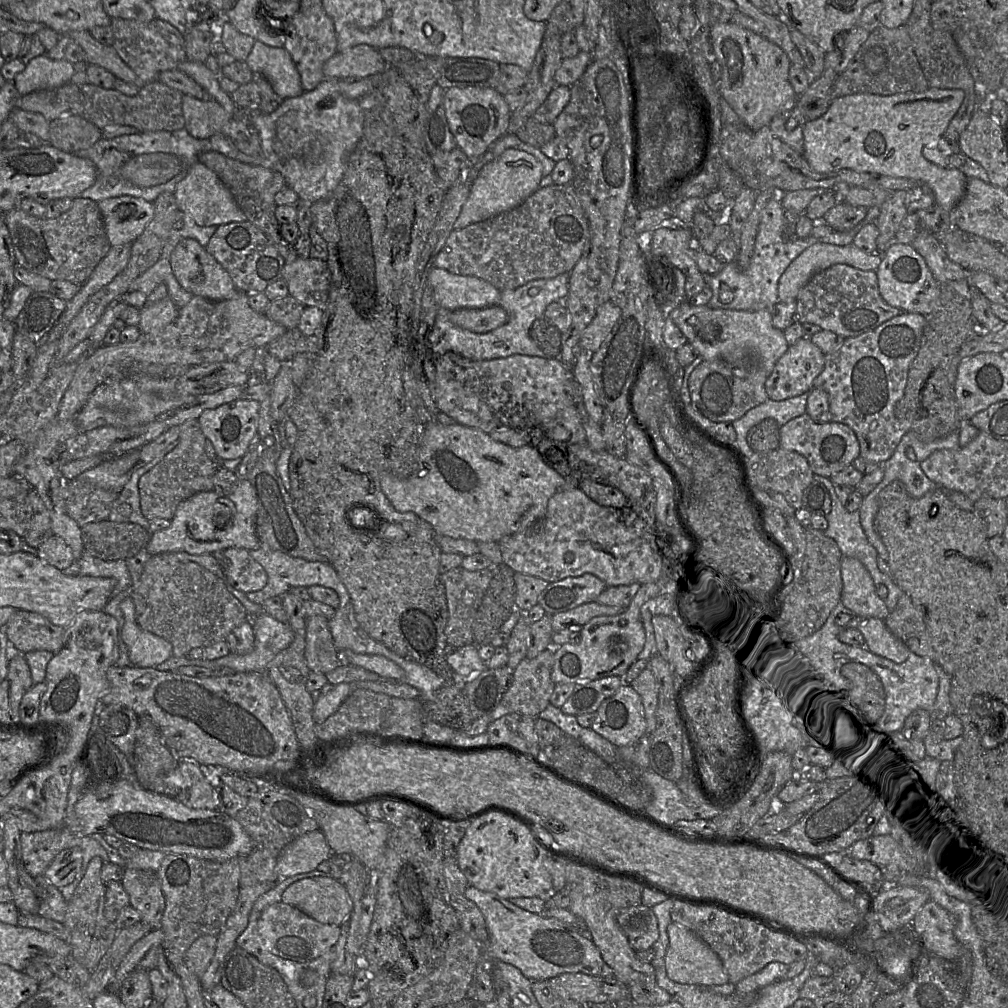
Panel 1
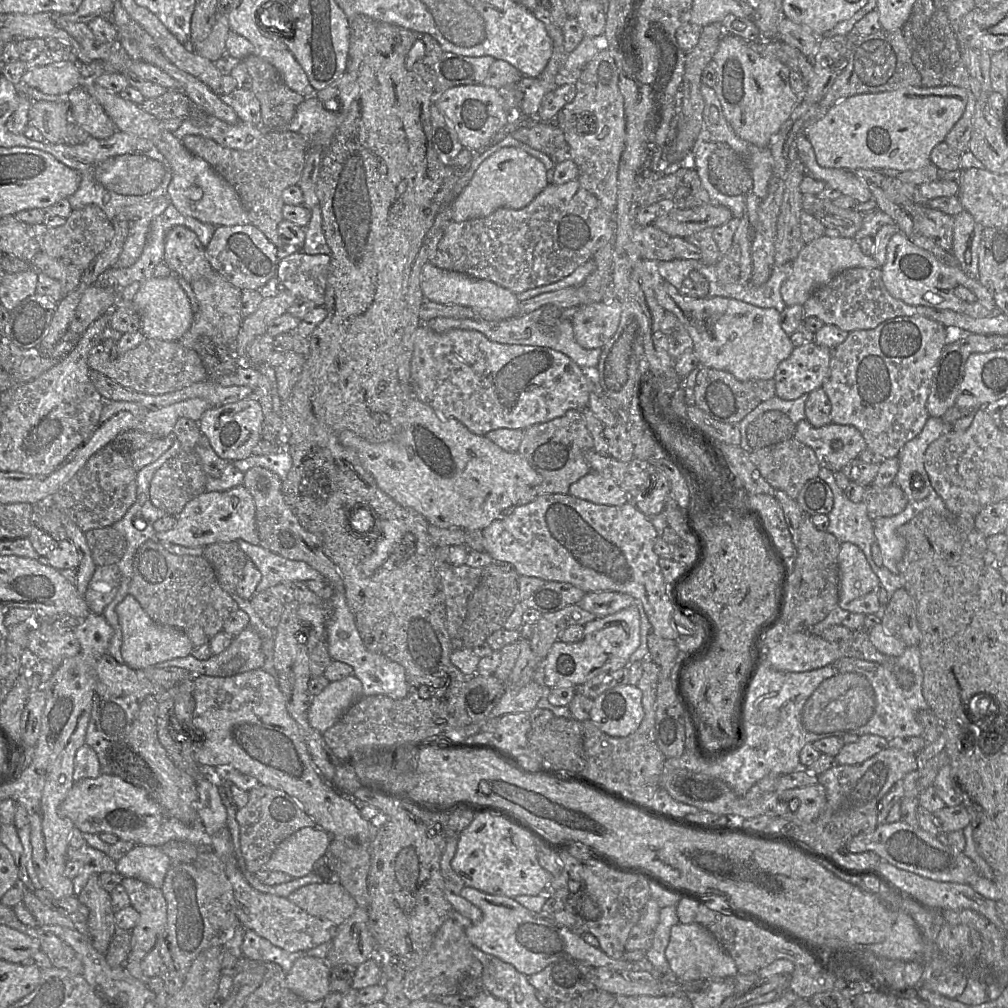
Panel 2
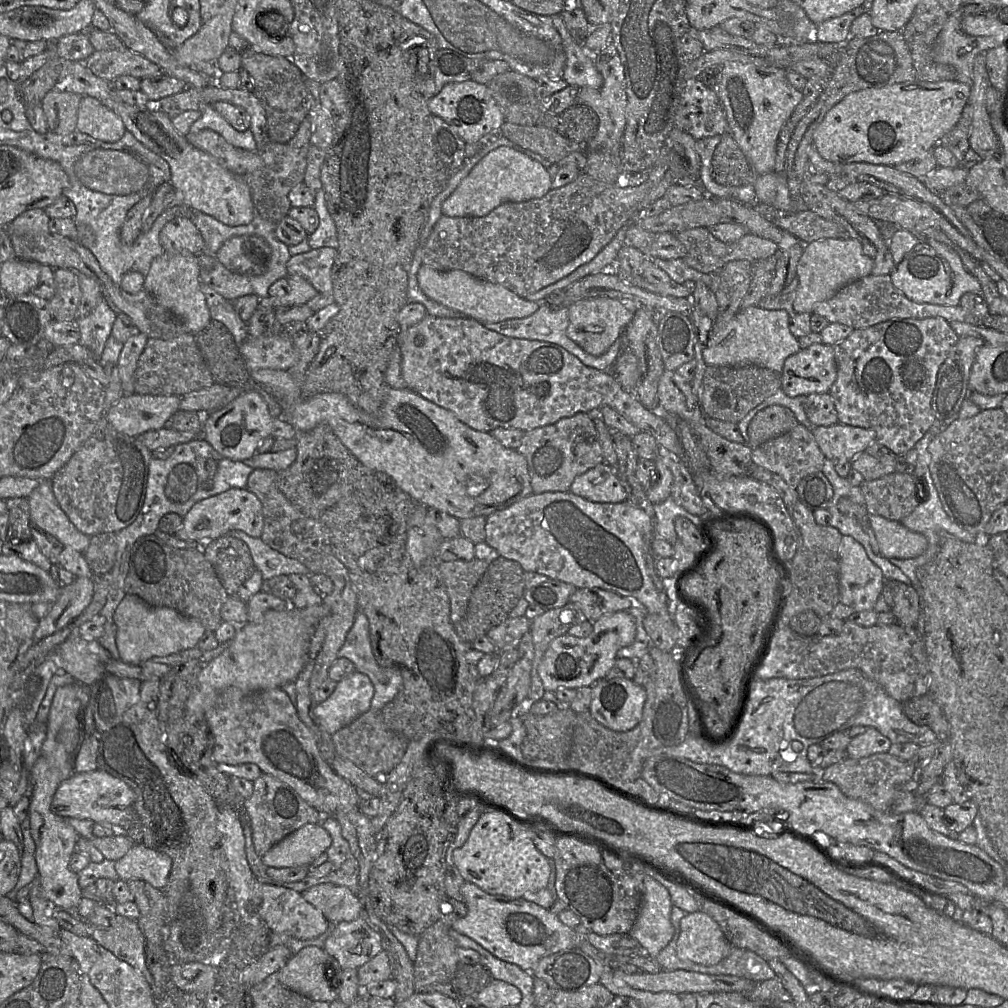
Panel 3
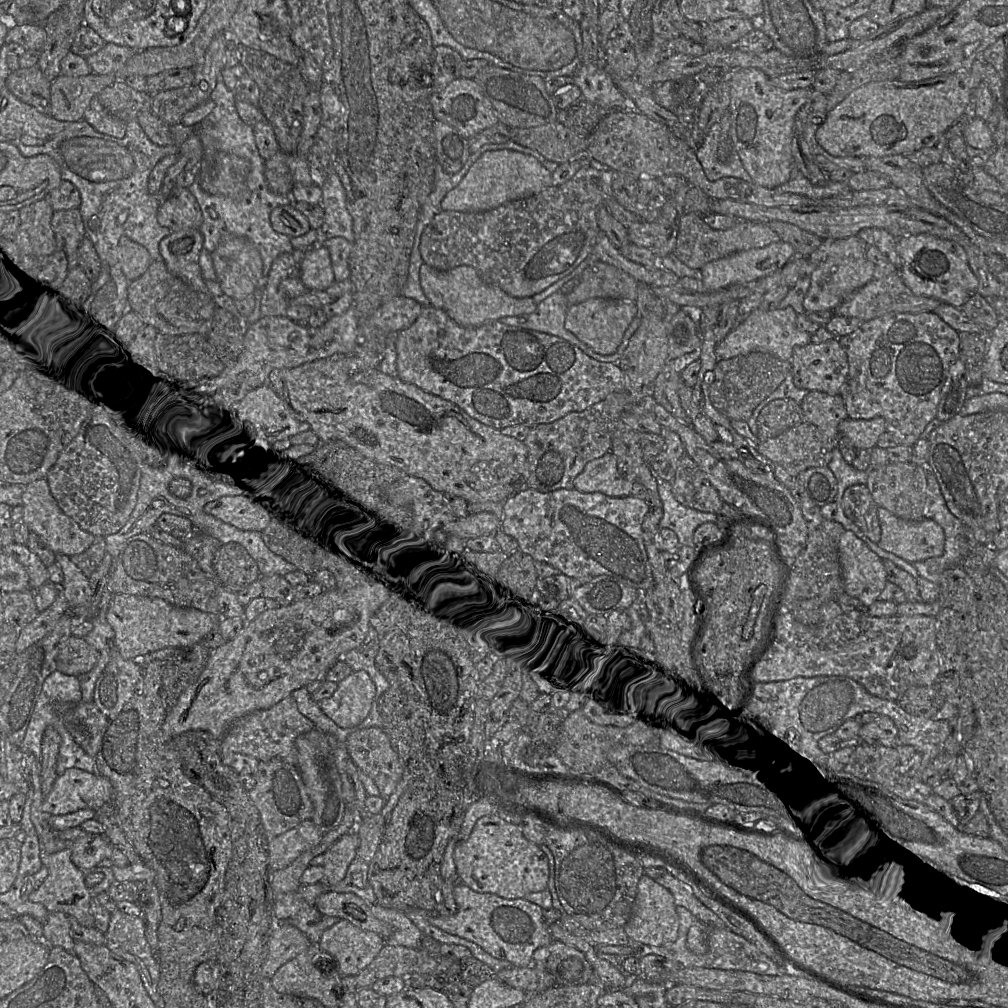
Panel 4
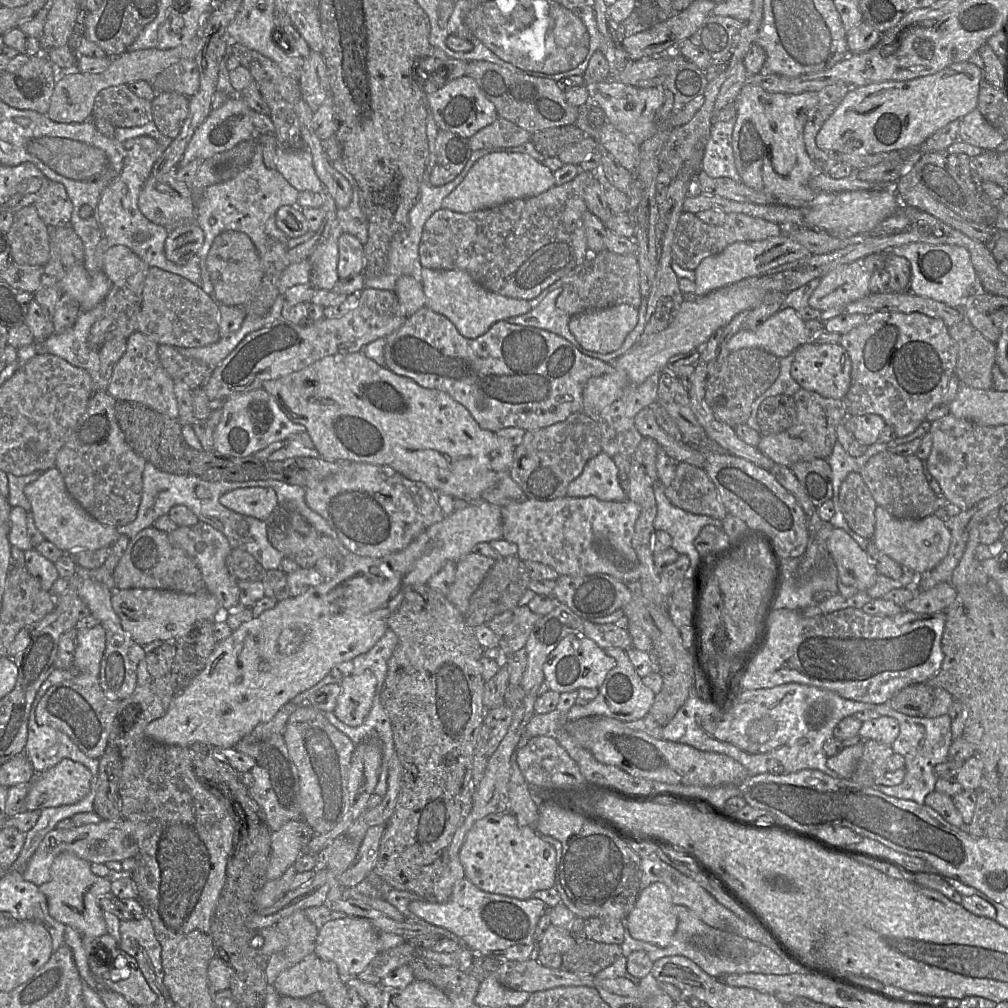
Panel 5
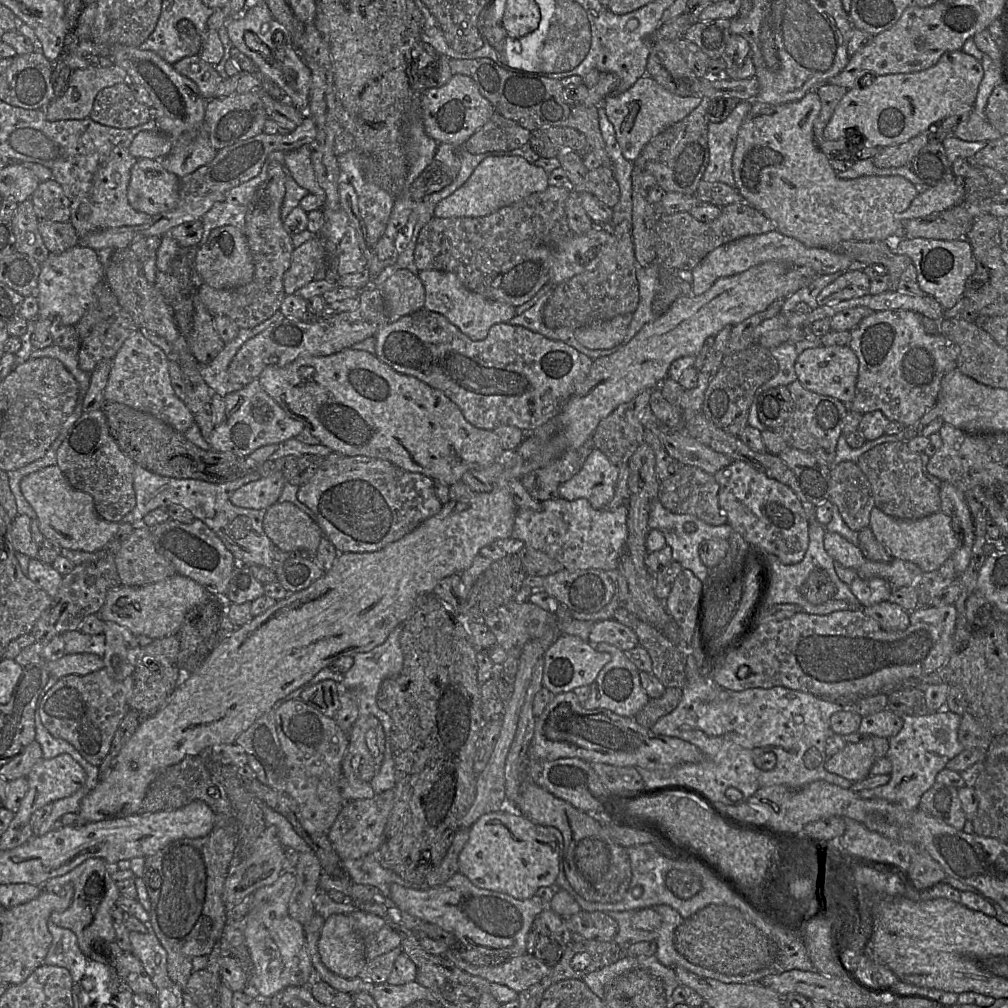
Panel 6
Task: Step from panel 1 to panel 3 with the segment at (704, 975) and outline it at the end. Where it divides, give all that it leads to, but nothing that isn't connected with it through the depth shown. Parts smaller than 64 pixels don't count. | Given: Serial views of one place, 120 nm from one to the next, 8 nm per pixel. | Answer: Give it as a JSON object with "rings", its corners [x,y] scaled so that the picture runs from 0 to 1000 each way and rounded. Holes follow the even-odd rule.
{"rings":[[[682,906],[677,911],[671,936],[676,952],[709,957],[722,948],[725,939],[712,916],[700,906]]]}

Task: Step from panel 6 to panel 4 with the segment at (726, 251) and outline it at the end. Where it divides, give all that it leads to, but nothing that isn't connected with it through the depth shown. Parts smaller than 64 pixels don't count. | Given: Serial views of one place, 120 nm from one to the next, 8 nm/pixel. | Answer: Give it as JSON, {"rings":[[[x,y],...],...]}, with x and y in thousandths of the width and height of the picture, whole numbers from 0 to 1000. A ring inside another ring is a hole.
{"rings":[[[775,238],[756,246],[734,249],[720,255],[700,261],[696,267],[695,288],[708,290],[729,282],[744,281],[760,275],[776,266],[790,254],[789,247]]]}

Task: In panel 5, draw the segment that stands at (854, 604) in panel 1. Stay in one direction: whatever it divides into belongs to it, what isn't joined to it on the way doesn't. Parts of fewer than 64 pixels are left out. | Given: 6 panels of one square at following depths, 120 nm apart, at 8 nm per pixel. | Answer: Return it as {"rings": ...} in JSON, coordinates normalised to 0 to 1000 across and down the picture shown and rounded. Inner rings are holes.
{"rings":[[[827,524],[821,535],[821,546],[829,561],[831,574],[839,581],[859,587],[870,574],[871,567],[859,547],[833,524]]]}

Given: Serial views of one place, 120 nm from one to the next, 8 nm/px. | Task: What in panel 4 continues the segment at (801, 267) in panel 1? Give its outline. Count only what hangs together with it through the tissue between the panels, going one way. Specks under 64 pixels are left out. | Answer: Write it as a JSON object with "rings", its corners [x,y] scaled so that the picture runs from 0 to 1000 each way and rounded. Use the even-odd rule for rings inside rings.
{"rings":[[[851,234],[815,238],[813,246],[802,254],[808,269],[797,298],[799,310],[826,309],[844,291],[866,278],[868,262],[859,256],[859,245],[860,241]]]}

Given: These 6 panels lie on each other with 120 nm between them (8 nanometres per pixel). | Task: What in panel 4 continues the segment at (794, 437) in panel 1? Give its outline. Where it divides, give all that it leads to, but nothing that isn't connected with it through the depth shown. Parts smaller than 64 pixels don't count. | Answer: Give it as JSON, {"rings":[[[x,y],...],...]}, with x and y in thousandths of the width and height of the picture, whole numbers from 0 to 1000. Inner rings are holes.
{"rings":[[[874,414],[862,417],[838,415],[831,422],[832,434],[839,435],[848,446],[868,443],[878,428],[878,417]]]}

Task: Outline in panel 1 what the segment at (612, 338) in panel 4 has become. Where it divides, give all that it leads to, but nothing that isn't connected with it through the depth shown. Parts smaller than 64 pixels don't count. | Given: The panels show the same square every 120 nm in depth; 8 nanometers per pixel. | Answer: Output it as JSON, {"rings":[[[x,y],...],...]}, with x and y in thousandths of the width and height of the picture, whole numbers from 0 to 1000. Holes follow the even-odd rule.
{"rings":[[[606,299],[595,303],[591,308],[588,317],[576,331],[575,342],[577,345],[588,349],[592,348],[606,330],[615,313],[615,305]]]}

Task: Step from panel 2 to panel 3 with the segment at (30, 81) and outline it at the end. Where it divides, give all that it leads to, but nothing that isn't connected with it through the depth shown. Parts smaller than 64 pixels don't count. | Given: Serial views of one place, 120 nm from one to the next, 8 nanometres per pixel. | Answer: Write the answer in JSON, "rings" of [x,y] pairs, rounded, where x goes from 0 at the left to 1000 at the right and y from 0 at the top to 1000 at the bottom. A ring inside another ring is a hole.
{"rings":[[[89,95],[80,98],[75,129],[109,142],[118,140],[125,131],[121,118]]]}

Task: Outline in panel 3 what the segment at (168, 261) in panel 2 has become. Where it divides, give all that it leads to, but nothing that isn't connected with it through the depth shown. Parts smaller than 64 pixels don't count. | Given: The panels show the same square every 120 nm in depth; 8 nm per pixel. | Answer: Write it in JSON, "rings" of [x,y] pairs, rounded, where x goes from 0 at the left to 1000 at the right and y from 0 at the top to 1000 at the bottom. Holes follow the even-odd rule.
{"rings":[[[181,214],[166,220],[159,229],[158,239],[163,250],[187,250],[192,253],[200,251],[201,236],[191,220]]]}

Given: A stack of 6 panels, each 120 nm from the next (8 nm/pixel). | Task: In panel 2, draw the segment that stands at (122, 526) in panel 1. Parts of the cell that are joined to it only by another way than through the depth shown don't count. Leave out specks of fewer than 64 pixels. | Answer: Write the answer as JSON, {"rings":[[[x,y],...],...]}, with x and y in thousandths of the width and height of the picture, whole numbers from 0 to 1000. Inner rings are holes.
{"rings":[[[110,522],[89,525],[83,530],[95,563],[116,560],[125,547],[124,533]]]}

